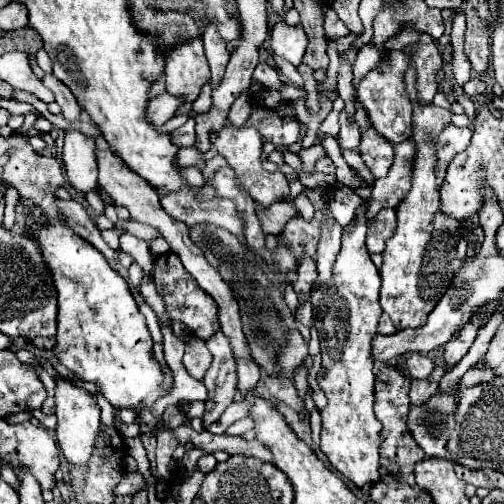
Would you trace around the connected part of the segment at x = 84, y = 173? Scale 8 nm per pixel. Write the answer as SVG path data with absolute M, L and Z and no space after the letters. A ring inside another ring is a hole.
M67 129L61 159L67 173L67 181L77 191L87 193L97 187L97 157L93 137L77 129Z

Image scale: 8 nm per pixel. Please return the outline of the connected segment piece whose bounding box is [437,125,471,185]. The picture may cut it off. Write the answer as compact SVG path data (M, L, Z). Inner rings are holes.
M447 125L445 133L441 133L441 137L439 137L439 149L437 149L437 159L439 159L437 179L439 179L439 185L441 185L443 177L445 177L449 161L453 159L455 153L463 151L469 145L469 139L471 139L471 129L469 127Z

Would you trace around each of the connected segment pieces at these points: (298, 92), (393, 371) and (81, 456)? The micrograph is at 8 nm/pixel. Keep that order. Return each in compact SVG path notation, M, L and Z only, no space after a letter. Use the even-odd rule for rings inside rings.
M296 85L284 86L283 89L279 90L279 93L281 94L284 100L289 102L300 98L306 99L307 97L305 89L301 89L301 87L297 87Z
M383 365L379 369L379 373L375 375L375 417L383 425L381 445L379 445L381 467L385 467L393 479L415 485L413 467L417 461L425 459L425 451L421 451L421 447L417 447L415 439L409 435L409 429L405 425L407 411L409 411L409 395L407 395L409 383L411 383L411 379L401 375L395 365Z
M59 379L57 389L55 389L55 413L57 413L55 437L57 437L57 443L59 443L65 459L73 465L89 463L93 443L97 441L97 435L99 435L99 405L97 405L97 401L85 389L79 389L79 387Z

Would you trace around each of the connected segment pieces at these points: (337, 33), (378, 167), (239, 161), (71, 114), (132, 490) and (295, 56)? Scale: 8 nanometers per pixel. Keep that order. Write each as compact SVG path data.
M327 9L327 13L325 13L325 37L331 41L337 37L345 37L345 35L349 35L349 29L345 29L345 23L339 21L339 17L335 15L333 9Z
M373 127L361 129L361 159L371 169L375 179L385 177L393 163L393 145L387 139L381 139Z
M225 125L225 127L221 127L221 131L215 131L213 133L211 143L219 151L219 155L227 157L229 167L235 171L235 175L241 181L241 185L245 187L245 191L257 203L269 207L277 199L289 195L289 181L285 179L285 175L281 171L269 173L269 171L263 169L263 161L261 161L263 139L261 139L261 135L259 135L259 131L255 127L231 127L231 125Z
M51 73L43 75L43 85L45 85L49 91L53 91L55 103L59 103L59 107L61 107L61 115L63 115L67 121L71 121L71 123L73 123L73 121L79 121L81 109L79 109L79 105L77 105L77 101L75 101L73 93L71 93L61 81L57 81L57 77L51 75Z
M128 473L127 479L116 486L114 493L122 496L135 495L143 490L145 486L145 480L139 473Z
M279 21L271 31L271 51L277 57L287 59L295 67L301 63L307 47L307 35L301 25L287 25L285 21Z

